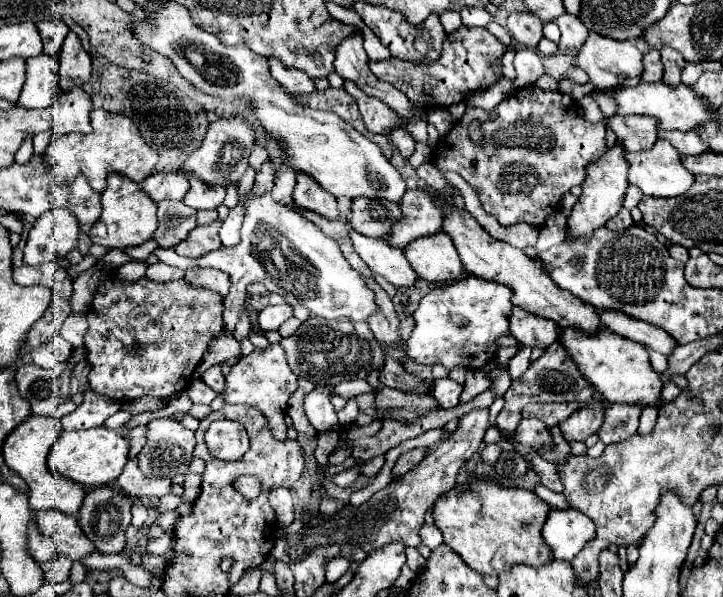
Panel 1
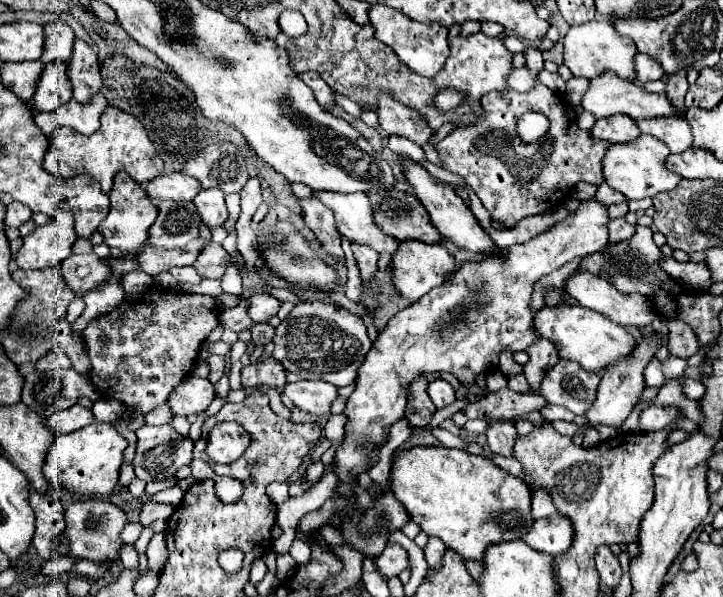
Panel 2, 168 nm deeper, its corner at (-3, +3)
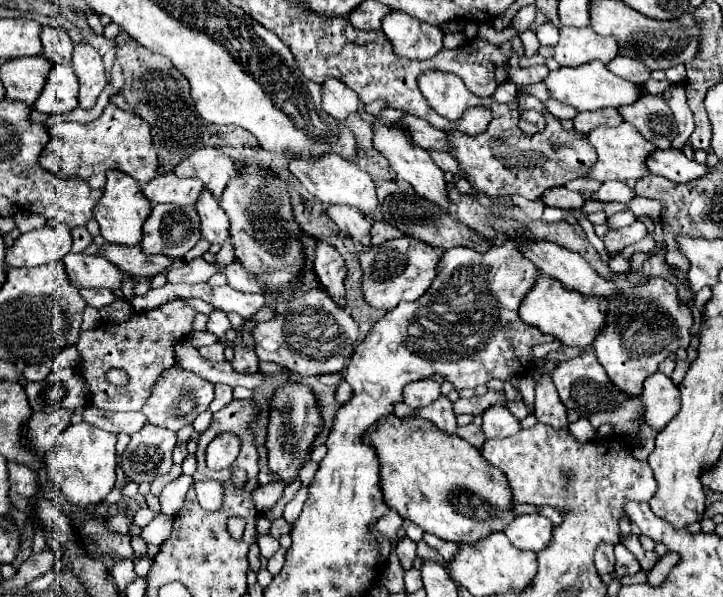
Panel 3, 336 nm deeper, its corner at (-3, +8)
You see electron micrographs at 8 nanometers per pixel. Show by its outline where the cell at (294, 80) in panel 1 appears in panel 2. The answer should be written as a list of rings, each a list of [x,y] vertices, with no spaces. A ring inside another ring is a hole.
[[[302,73],[300,77],[302,77],[302,81],[314,91],[316,101],[318,101],[324,109],[332,111],[332,107],[334,107],[336,103],[334,103],[334,93],[332,93],[332,89],[328,87],[328,83],[326,83],[318,73]]]

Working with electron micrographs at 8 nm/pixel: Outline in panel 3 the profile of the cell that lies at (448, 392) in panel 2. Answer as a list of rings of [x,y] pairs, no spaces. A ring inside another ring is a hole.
[[[418,380],[418,382],[408,384],[408,386],[404,388],[404,402],[406,402],[408,406],[412,406],[414,410],[432,404],[432,402],[438,400],[440,396],[442,396],[440,384],[434,382],[434,380]]]

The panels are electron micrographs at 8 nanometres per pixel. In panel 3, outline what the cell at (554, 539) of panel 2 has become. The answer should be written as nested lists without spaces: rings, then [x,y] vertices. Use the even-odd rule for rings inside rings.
[[[528,514],[528,516],[518,516],[512,524],[508,524],[506,536],[520,550],[540,552],[552,542],[552,530],[554,524],[546,516]]]

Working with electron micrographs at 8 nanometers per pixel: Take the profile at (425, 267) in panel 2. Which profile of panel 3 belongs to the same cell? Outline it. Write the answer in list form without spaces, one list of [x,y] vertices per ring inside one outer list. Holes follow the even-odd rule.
[[[402,236],[396,240],[382,242],[380,246],[370,246],[360,256],[360,266],[364,270],[362,292],[370,306],[392,310],[402,300],[418,300],[436,278],[436,268],[440,264],[440,254],[430,244],[416,240],[414,236]]]

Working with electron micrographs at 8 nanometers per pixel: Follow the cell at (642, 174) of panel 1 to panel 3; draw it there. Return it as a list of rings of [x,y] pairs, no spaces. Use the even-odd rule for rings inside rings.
[[[622,122],[620,126],[614,126],[614,128],[598,126],[588,134],[588,142],[598,152],[598,162],[590,168],[590,174],[588,174],[590,178],[596,178],[600,182],[606,182],[606,180],[626,182],[626,180],[640,180],[650,174],[644,160],[656,150],[656,146],[650,140],[644,140],[644,136],[640,136],[640,132],[632,128],[632,124]]]

